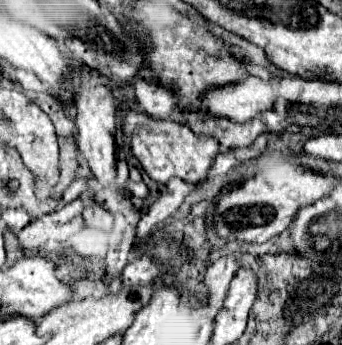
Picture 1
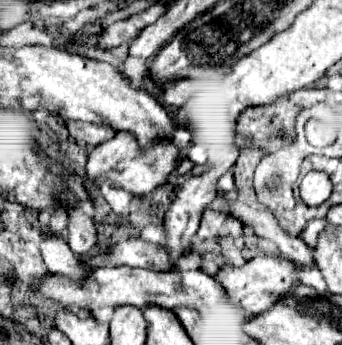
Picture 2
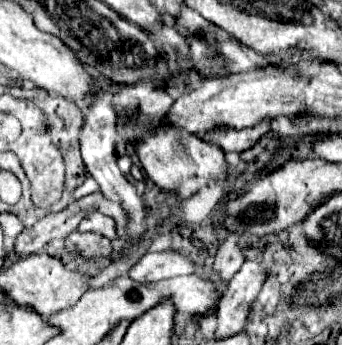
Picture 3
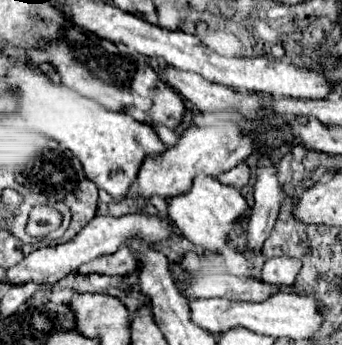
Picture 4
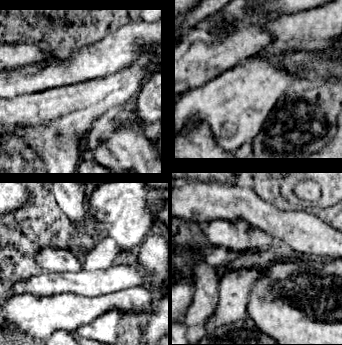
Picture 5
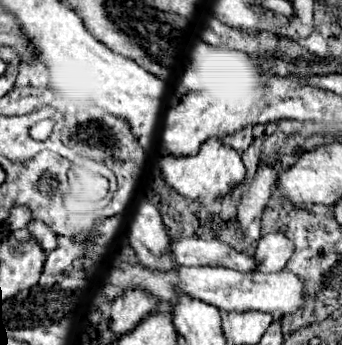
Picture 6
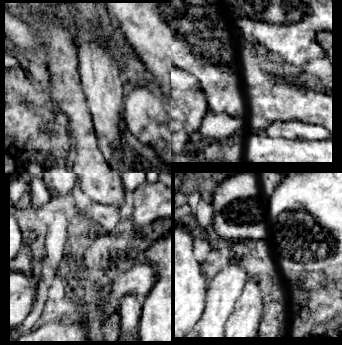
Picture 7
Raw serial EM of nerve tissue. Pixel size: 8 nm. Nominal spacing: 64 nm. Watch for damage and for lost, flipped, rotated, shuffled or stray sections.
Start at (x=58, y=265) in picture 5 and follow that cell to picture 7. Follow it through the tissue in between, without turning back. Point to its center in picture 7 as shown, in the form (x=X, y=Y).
(x=243, y=326)

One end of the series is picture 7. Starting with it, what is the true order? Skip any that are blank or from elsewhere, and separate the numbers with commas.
7, 1, 3, 2, 6, 4, 5

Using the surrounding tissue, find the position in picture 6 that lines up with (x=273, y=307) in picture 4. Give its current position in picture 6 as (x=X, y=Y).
(x=274, y=280)

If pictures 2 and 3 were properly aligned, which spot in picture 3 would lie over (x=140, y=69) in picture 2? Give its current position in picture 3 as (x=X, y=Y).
(x=188, y=78)

